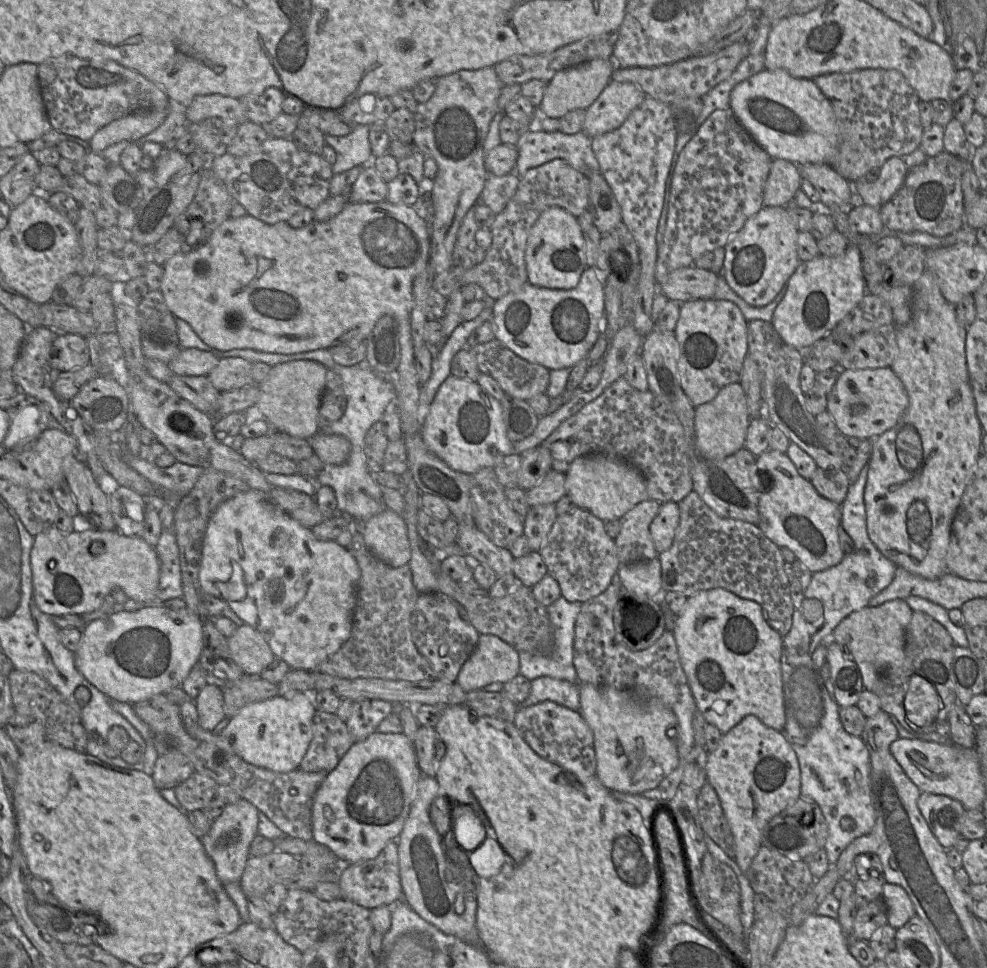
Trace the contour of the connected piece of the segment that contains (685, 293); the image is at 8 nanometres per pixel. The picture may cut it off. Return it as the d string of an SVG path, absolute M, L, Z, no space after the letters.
M693 265L672 271L665 283L658 285L668 300L686 302L711 299L715 293L719 274Z

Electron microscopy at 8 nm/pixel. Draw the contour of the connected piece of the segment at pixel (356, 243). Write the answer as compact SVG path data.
M387 199L374 203L347 204L333 218L327 221L313 219L302 228L292 228L287 221L267 224L247 213L239 218L229 217L221 223L202 247L189 253L178 253L170 257L163 265L164 274L160 290L173 315L189 323L205 344L222 352L233 349L253 349L267 353L296 354L329 349L339 345L356 347L361 342L366 341L380 317L383 315L392 316L398 324L401 346L401 361L397 372L392 376L392 382L396 391L396 409L401 421L402 436L404 436L404 433L414 433L420 428L422 430L422 416L420 415L420 391L422 387L418 382L415 369L411 313L414 307L414 280L428 266L430 250L430 226L427 221L419 216L414 207L405 204L392 204Z

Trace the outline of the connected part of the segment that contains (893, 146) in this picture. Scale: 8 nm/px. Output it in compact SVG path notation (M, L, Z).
M860 69L847 73L828 73L813 79L830 100L839 133L839 153L832 168L850 183L865 177L873 168L880 168L892 156L904 157L920 144L924 128L920 120L920 98L905 76L894 69Z

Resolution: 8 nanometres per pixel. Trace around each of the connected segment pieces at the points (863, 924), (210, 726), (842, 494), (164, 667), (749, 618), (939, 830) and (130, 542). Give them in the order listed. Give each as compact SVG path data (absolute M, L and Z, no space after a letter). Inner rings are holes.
M882 898L875 899L857 909L853 937L868 941L873 932L887 923L887 909Z
M206 684L194 703L198 713L198 724L207 731L212 732L216 725L226 717L223 692L216 685Z
M817 468L809 481L821 497L839 506L845 500L850 486L846 469L824 470Z
M161 604L146 605L135 611L117 610L83 627L78 648L74 652L76 668L110 700L134 705L155 695L166 694L180 687L191 669L198 665L203 648L203 621L187 607L173 610Z
M723 588L698 592L687 599L683 612L675 616L673 635L696 707L709 724L725 734L745 716L752 714L768 727L784 731L786 714L781 669L783 638L768 624L764 610L758 603L740 598Z
M921 793L917 805L931 832L945 849L954 848L960 836L960 820L966 808L950 797Z
M53 525L34 536L30 560L35 603L42 612L51 616L93 612L100 608L115 586L121 587L130 599L145 604L154 604L158 600L160 560L155 547L149 545L142 536L126 536L116 529L95 528L84 528L69 533ZM100 541L104 541L106 550L101 554L92 554L90 545Z

